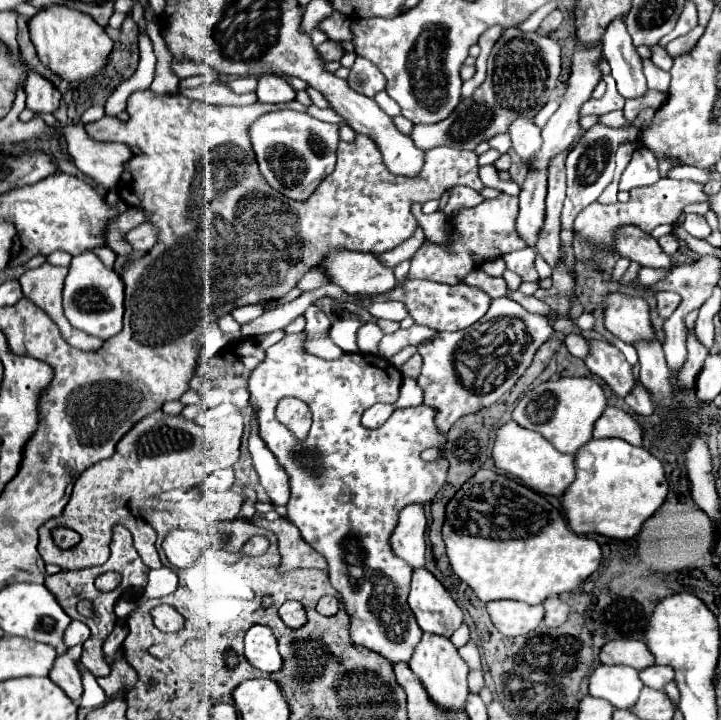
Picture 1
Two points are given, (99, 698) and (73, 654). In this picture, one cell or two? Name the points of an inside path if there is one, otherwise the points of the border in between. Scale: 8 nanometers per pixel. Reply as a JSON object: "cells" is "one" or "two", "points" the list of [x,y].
{"cells":"two","points":[[79,664],[82,672],[82,683],[84,688],[84,692],[82,693],[79,704]]}

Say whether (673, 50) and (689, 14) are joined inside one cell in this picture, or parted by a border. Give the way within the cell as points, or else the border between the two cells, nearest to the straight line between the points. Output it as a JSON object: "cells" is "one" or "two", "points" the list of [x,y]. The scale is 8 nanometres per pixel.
{"cells":"two","points":[[666,49],[669,42],[684,36],[698,25]]}

